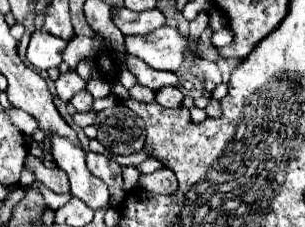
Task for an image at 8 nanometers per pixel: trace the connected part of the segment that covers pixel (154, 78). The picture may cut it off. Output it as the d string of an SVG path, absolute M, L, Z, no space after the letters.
M133 54L125 56L125 66L127 70L137 78L137 82L141 86L151 88L153 92L165 88L165 86L177 86L179 78L175 72L163 72L163 70L155 70L151 66L147 66L143 60L135 58Z

